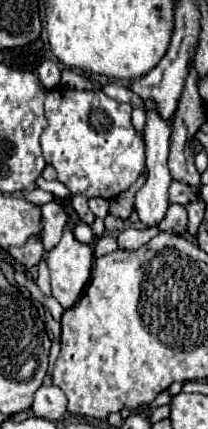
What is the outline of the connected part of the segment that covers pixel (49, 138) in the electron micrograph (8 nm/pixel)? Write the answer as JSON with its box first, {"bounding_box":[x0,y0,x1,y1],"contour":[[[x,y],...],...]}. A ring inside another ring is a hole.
{"bounding_box":[41,88,147,198],"contour":[[[53,88],[45,98],[45,118],[47,128],[41,134],[41,148],[45,162],[57,170],[57,180],[65,184],[73,194],[81,194],[85,198],[101,196],[115,198],[125,192],[141,174],[147,174],[145,166],[145,142],[143,136],[131,124],[131,104],[117,102],[103,94],[103,90],[69,90],[69,88]]]}

